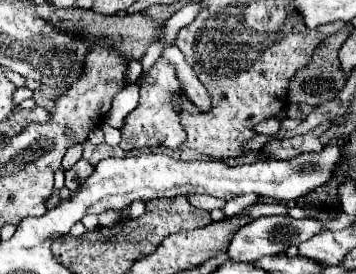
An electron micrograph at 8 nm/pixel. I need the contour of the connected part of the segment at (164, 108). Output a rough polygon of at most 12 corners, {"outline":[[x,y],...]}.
{"outline":[[158,59],[140,81],[126,117],[124,151],[180,149],[186,133],[170,105],[182,91],[174,67]]}

